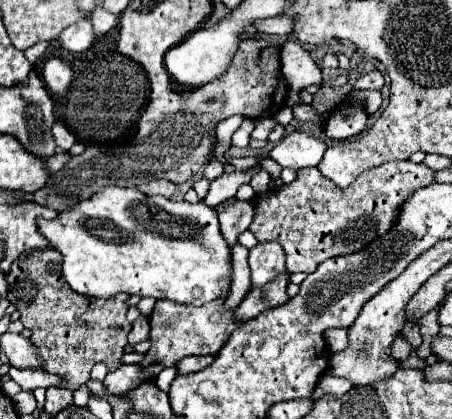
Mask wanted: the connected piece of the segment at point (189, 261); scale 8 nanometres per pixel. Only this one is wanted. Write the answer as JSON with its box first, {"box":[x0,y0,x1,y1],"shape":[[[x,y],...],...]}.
{"box":[37,187,231,305],"shape":[[[105,187],[103,191],[91,195],[91,199],[83,199],[77,205],[71,205],[67,211],[59,211],[55,219],[47,221],[43,217],[37,219],[37,227],[39,233],[49,241],[49,245],[53,249],[57,249],[63,255],[63,277],[67,279],[67,283],[71,285],[73,291],[81,293],[81,295],[89,295],[89,297],[101,297],[101,299],[109,299],[117,293],[129,293],[129,295],[141,295],[141,297],[155,297],[155,299],[169,299],[175,303],[191,303],[191,305],[205,305],[221,295],[229,293],[231,287],[231,253],[229,247],[225,243],[225,239],[221,237],[219,231],[219,221],[217,221],[217,211],[207,207],[203,201],[201,203],[187,203],[187,201],[171,201],[167,197],[147,197],[143,195],[139,189],[135,187]]]}

